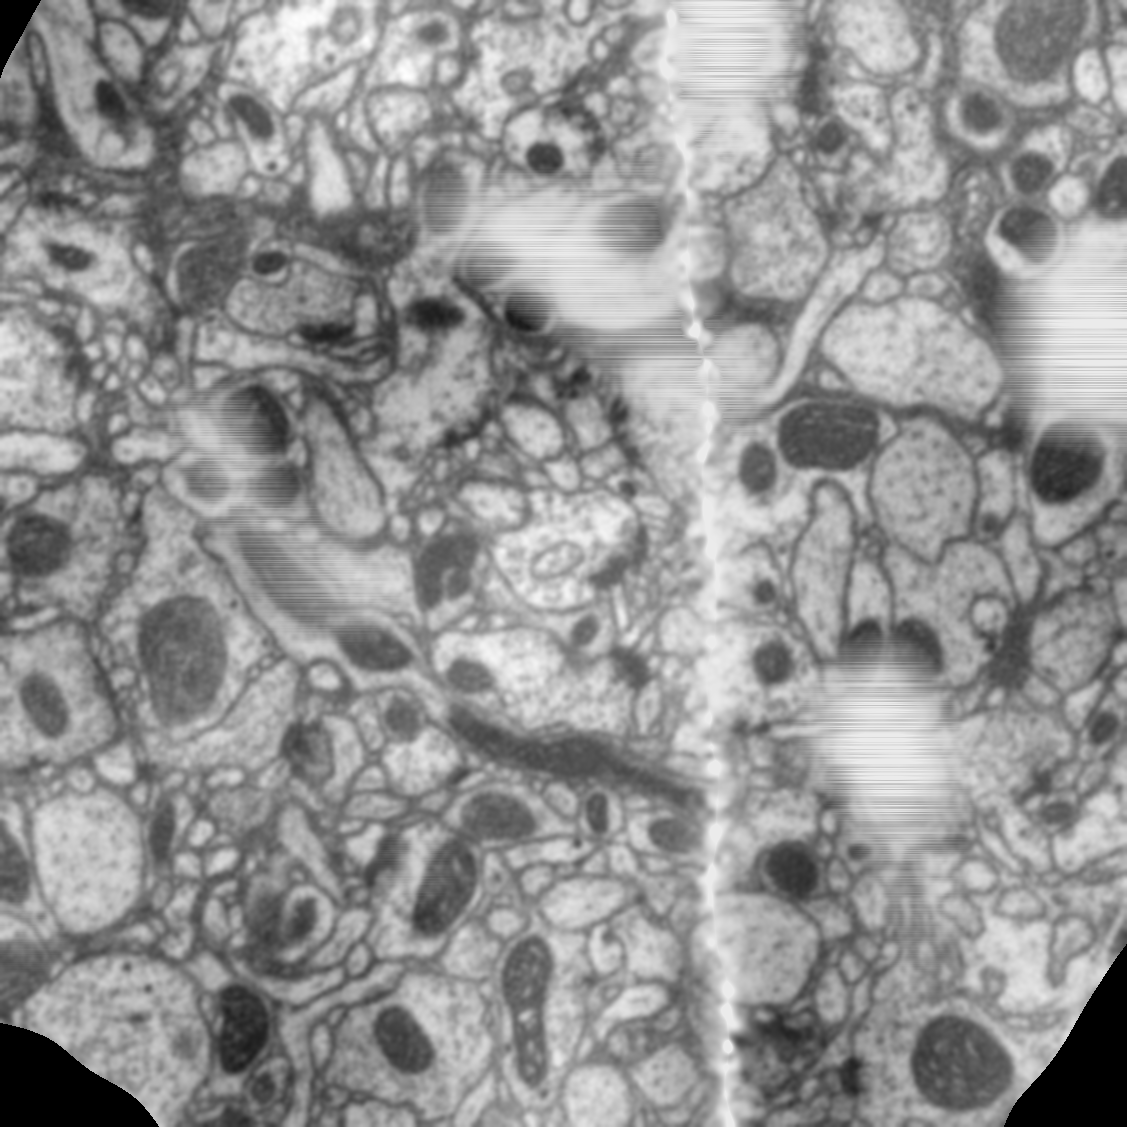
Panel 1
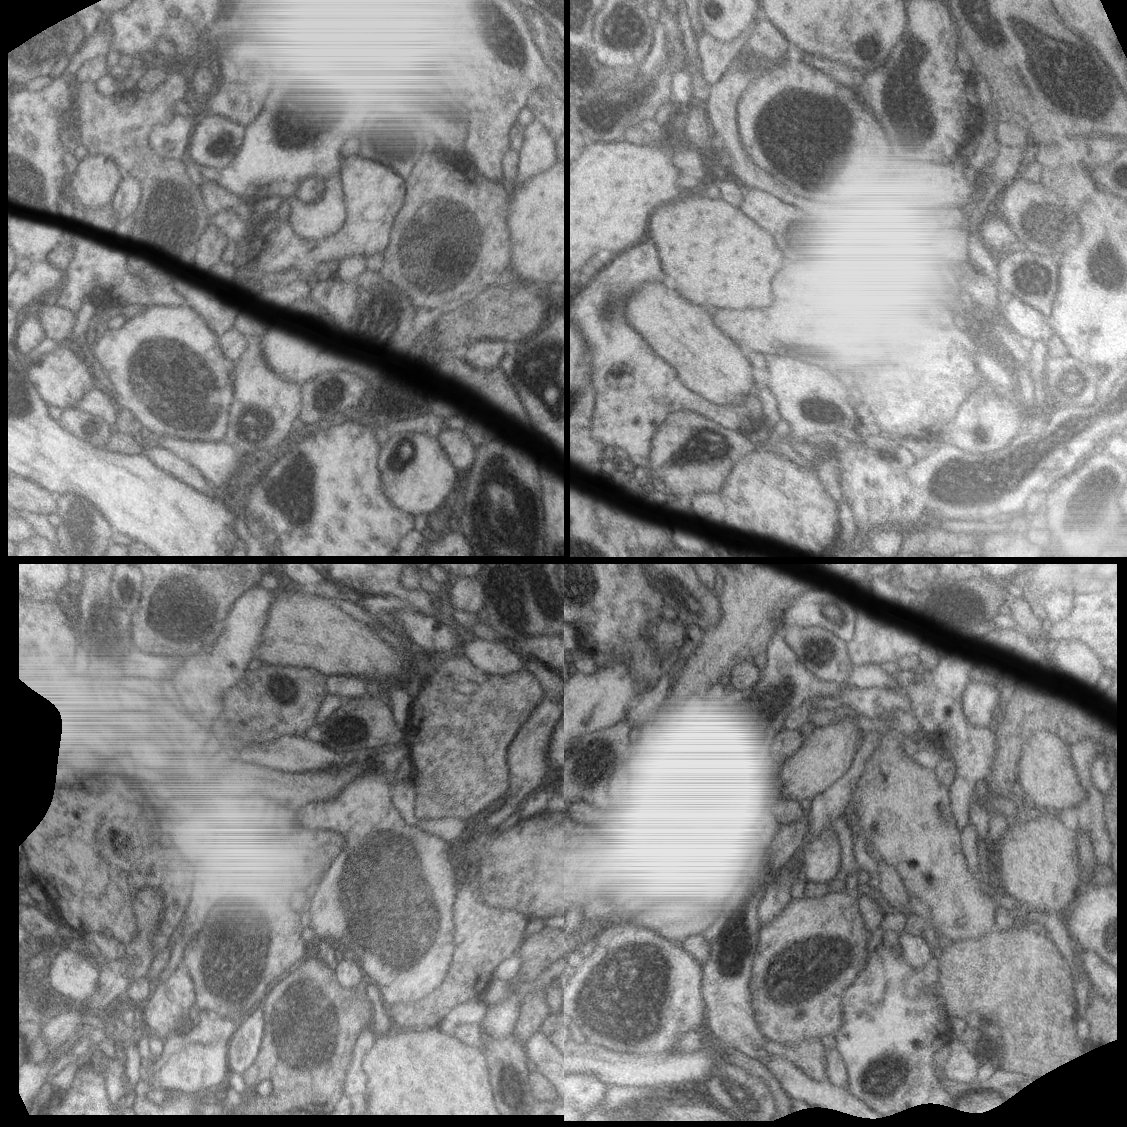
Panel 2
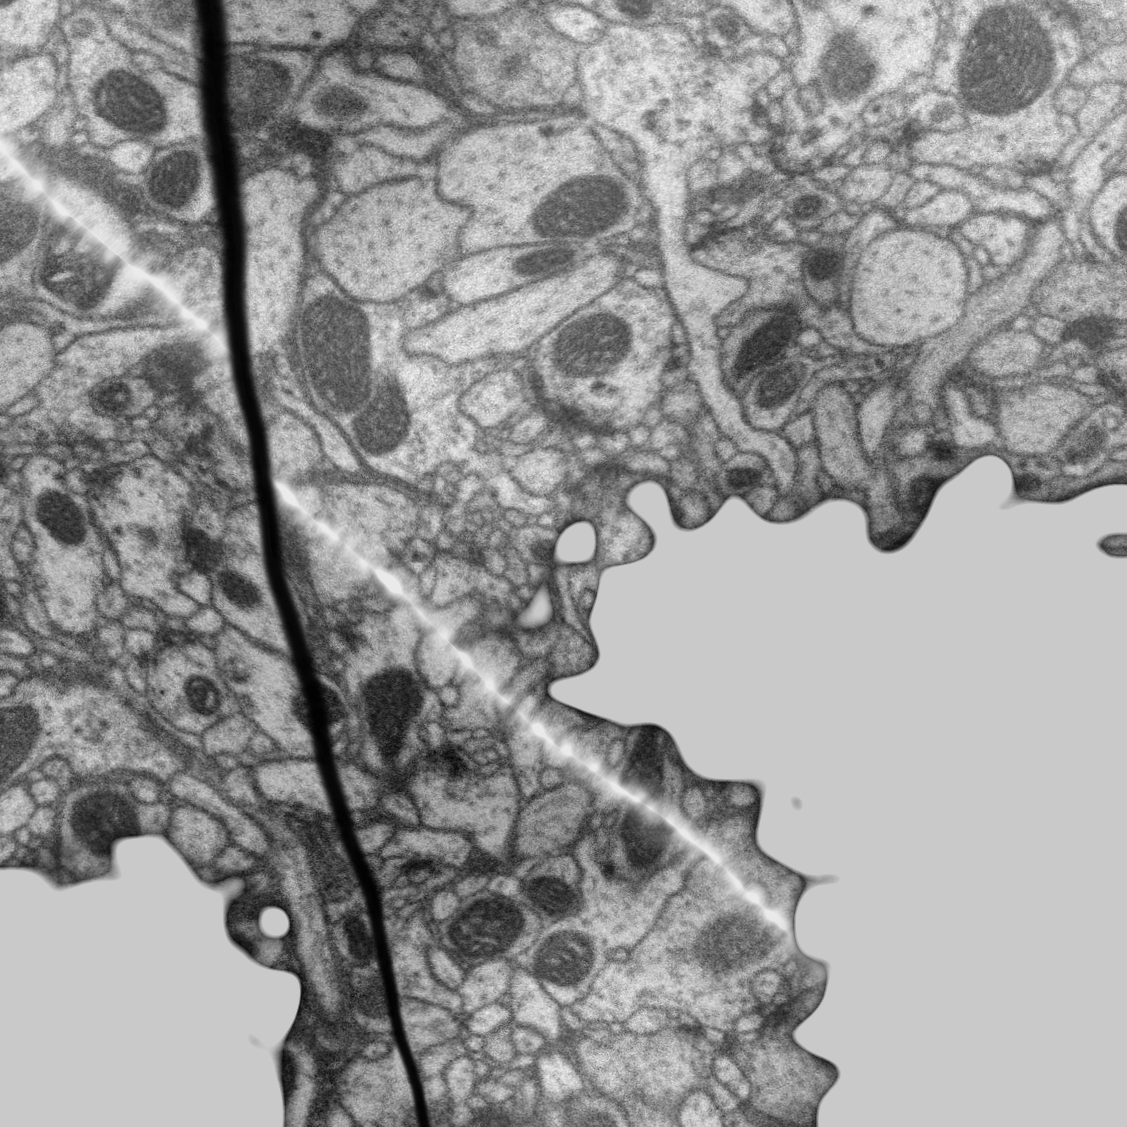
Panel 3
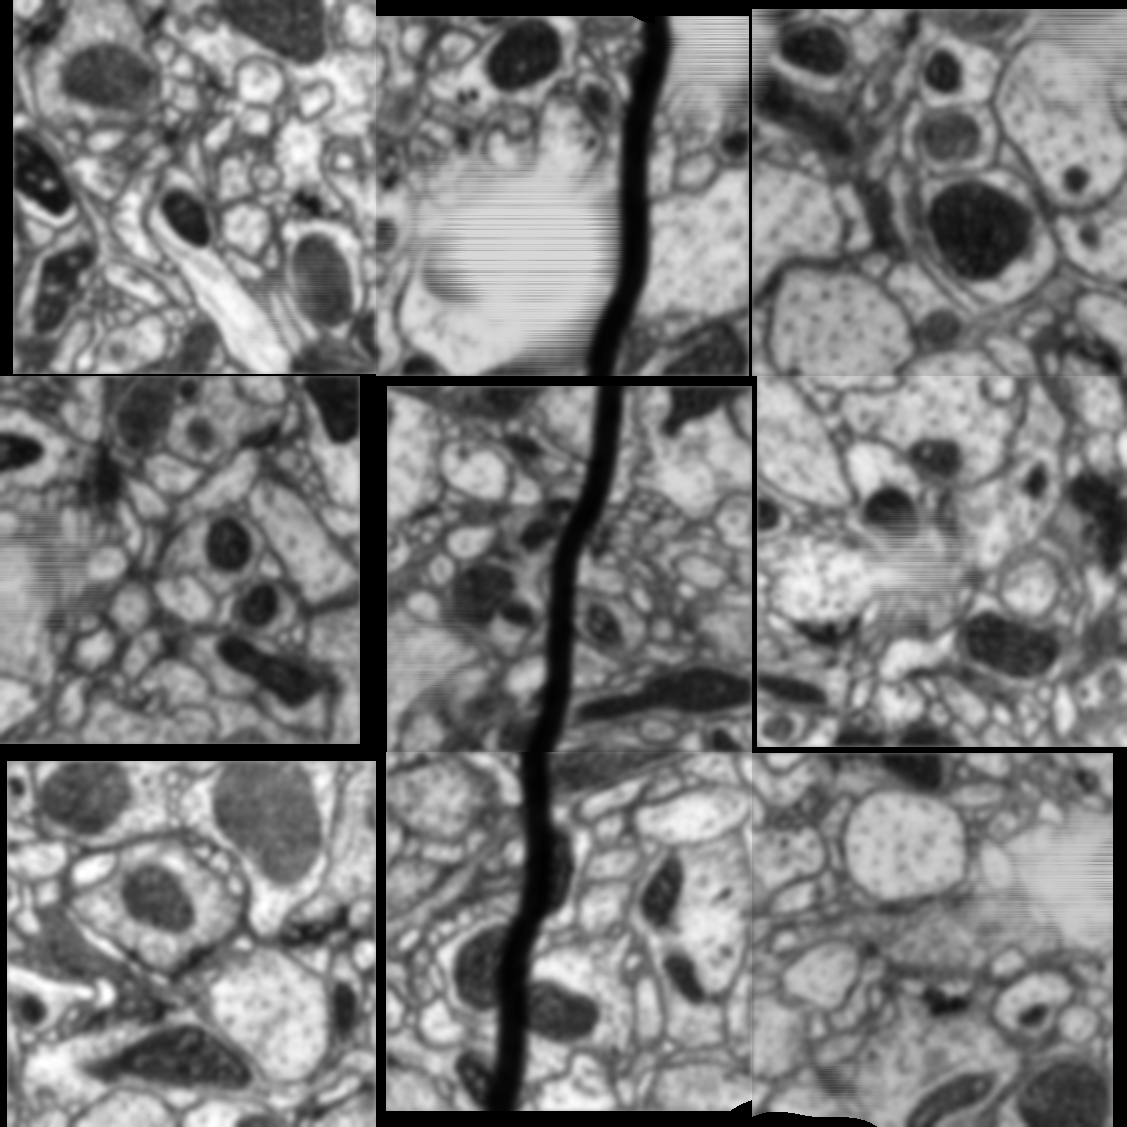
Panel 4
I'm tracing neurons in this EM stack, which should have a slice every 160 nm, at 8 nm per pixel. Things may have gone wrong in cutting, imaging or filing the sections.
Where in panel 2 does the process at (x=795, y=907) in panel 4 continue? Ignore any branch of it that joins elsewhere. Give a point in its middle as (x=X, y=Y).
(x=981, y=703)

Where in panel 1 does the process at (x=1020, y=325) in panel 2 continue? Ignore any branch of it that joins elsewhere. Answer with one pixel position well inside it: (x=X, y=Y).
(x=1078, y=707)

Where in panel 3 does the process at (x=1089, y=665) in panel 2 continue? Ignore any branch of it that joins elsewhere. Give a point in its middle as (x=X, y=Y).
(x=949, y=208)

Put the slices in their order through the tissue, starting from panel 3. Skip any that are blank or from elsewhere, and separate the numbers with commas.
3, 1, 4, 2

